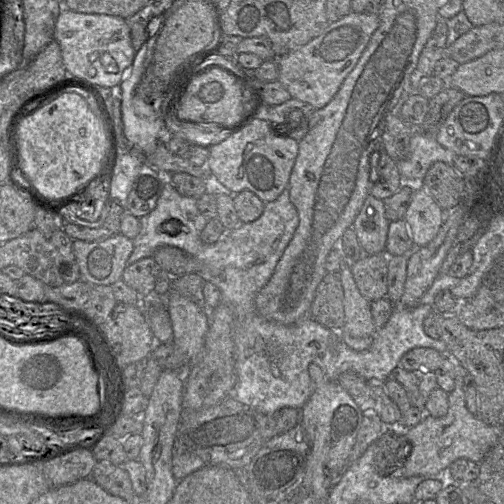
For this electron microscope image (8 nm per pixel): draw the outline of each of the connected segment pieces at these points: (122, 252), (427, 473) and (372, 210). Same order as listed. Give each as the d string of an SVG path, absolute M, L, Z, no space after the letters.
M120 233L102 241L73 240L80 280L89 285L114 284L122 279L133 248L133 239Z
M457 365L456 386L448 394L449 407L445 416L435 418L425 415L419 424L404 429L412 449L404 465L390 474L390 477L445 477L448 467L456 460L467 459L479 464L490 449L498 444L501 428L487 424L467 409L464 391L465 374L468 374L465 369Z
M368 195L352 224L363 255L385 252L389 223L383 200Z

